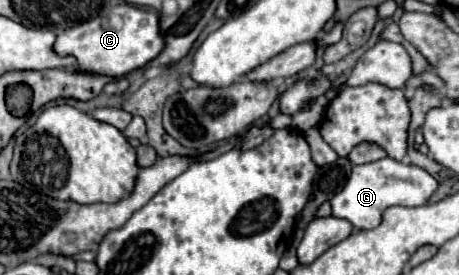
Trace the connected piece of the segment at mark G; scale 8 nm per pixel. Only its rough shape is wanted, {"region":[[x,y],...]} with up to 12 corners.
{"region":[[391,157],[355,165],[331,215],[373,229],[393,205],[425,205],[437,181]]}

